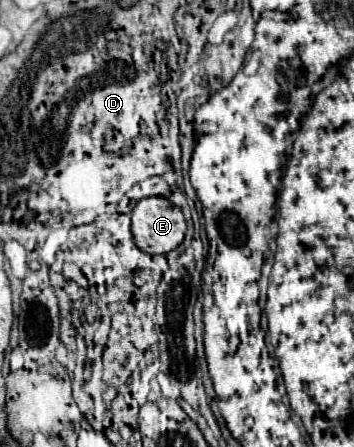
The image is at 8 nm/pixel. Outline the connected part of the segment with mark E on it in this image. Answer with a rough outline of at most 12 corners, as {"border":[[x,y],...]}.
{"border":[[143,198],[131,232],[141,252],[167,254],[183,242],[183,212]]}

